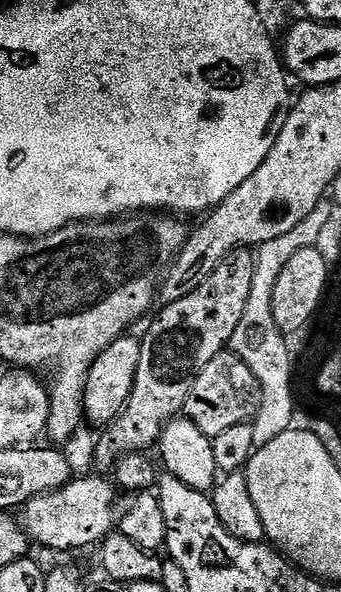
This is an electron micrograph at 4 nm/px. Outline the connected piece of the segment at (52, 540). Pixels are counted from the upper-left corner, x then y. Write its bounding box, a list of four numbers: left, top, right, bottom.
[22,476,118,552]

